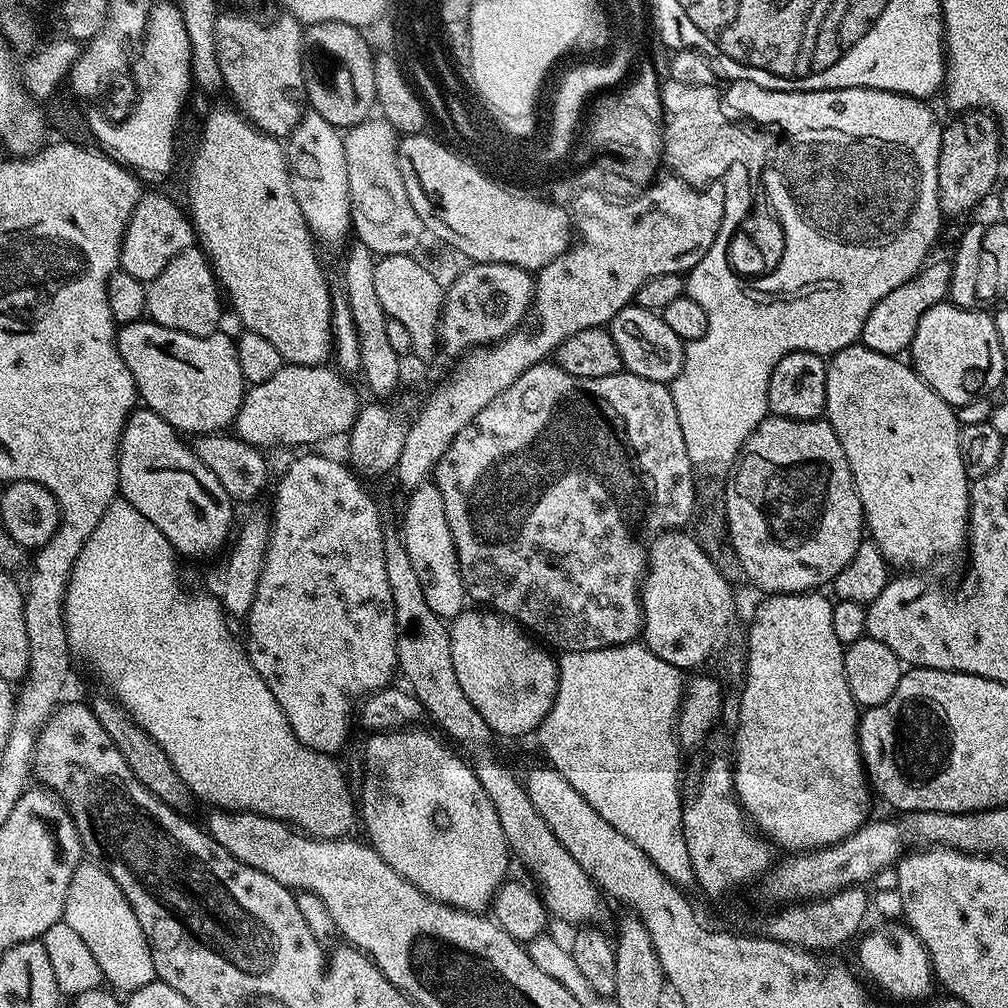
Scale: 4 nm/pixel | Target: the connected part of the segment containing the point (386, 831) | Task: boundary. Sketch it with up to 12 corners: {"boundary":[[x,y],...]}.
{"boundary":[[420,727],[367,737],[363,835],[487,913],[510,849],[482,782]]}

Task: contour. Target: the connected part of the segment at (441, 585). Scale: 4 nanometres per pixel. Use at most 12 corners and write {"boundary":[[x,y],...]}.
{"boundary":[[435,482],[407,496],[406,554],[430,610],[451,622],[466,593]]}

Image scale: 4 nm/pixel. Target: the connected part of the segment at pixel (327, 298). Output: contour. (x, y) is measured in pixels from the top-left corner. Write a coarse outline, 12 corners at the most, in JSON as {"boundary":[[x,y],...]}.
{"boundary":[[203,117],[186,180],[231,311],[287,363],[333,355],[334,292],[285,145]]}

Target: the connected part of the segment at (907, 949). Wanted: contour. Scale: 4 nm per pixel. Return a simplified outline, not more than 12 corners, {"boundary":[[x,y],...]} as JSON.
{"boundary":[[903,923],[859,937],[856,960],[890,999],[933,995],[932,963]]}

